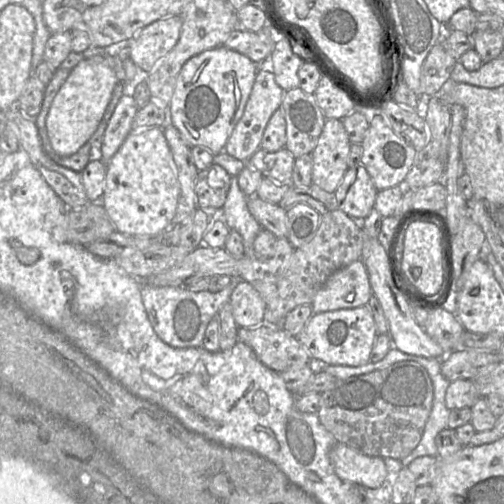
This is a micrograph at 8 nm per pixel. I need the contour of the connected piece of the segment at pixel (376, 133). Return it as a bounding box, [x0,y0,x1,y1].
[361,114,418,191]

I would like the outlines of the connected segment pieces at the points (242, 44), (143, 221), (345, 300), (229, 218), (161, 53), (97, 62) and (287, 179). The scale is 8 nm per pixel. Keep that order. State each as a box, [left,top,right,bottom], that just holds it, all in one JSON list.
[[223,23,275,64],[99,128,178,237],[313,259,373,313],[221,176,262,254],[127,15,182,73],[45,56,117,155],[246,148,295,186]]

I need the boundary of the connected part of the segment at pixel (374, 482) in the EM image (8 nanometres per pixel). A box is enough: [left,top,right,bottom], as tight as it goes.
[330,442,387,488]

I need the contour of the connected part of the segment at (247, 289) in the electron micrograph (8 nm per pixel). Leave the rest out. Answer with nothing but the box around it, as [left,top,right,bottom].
[229,282,266,328]

